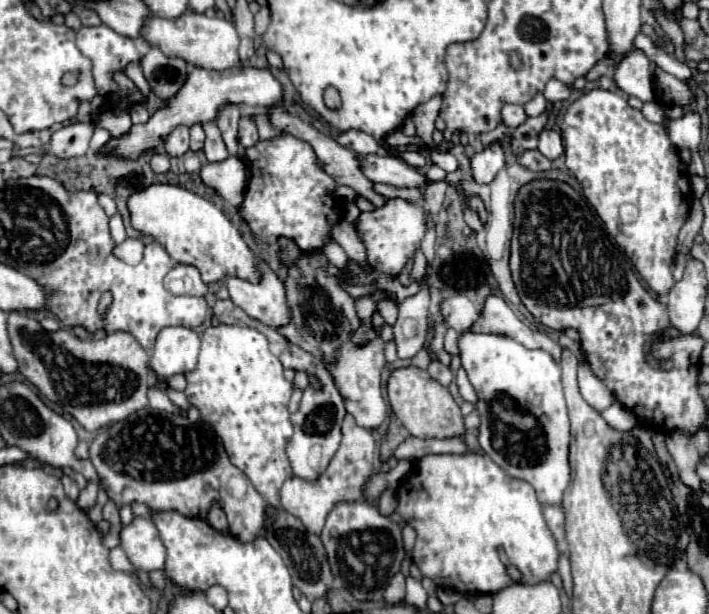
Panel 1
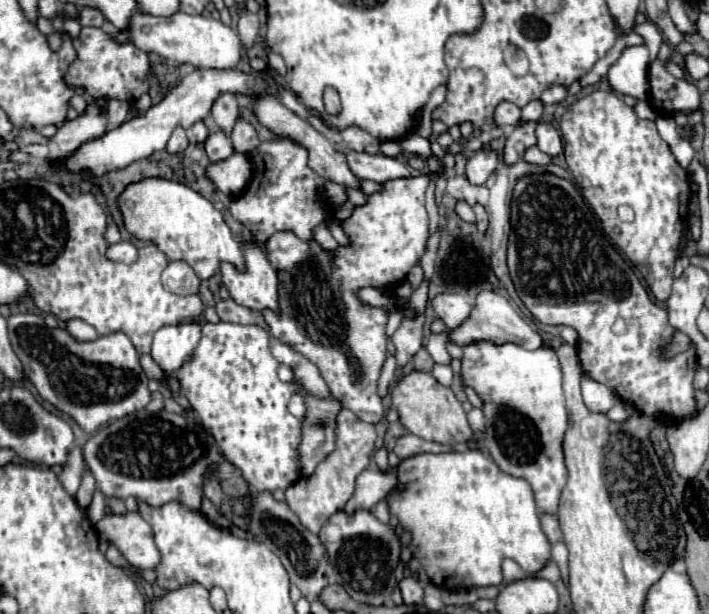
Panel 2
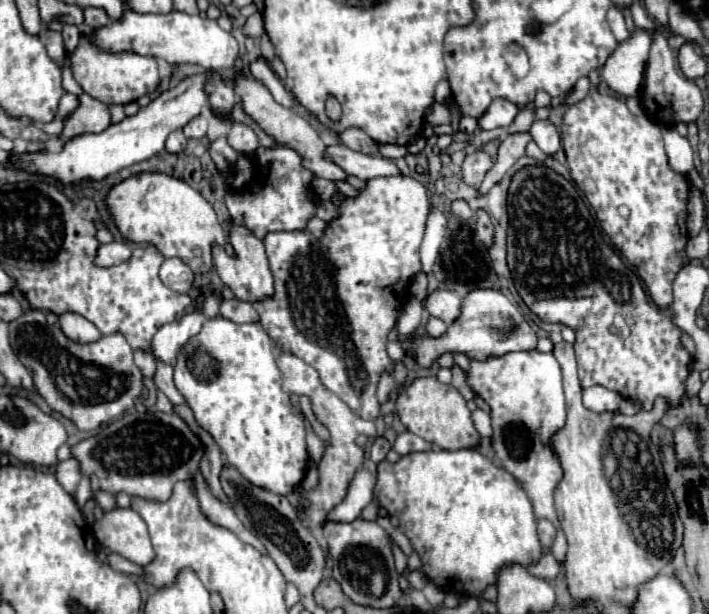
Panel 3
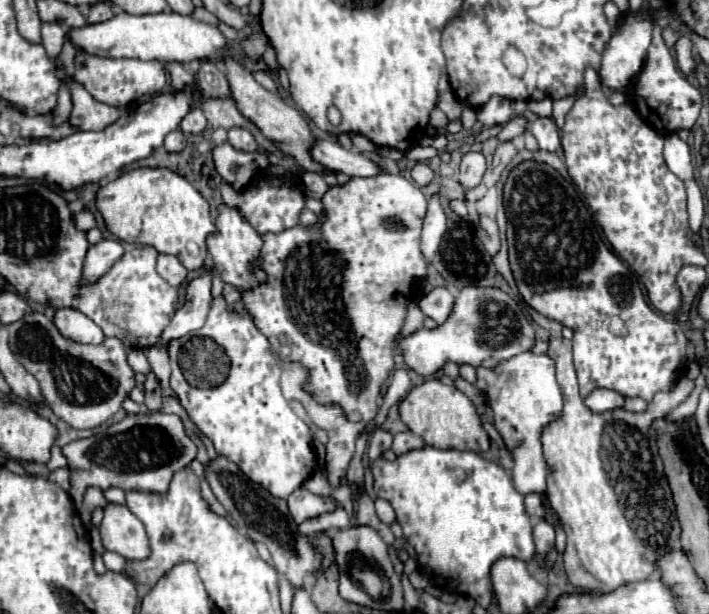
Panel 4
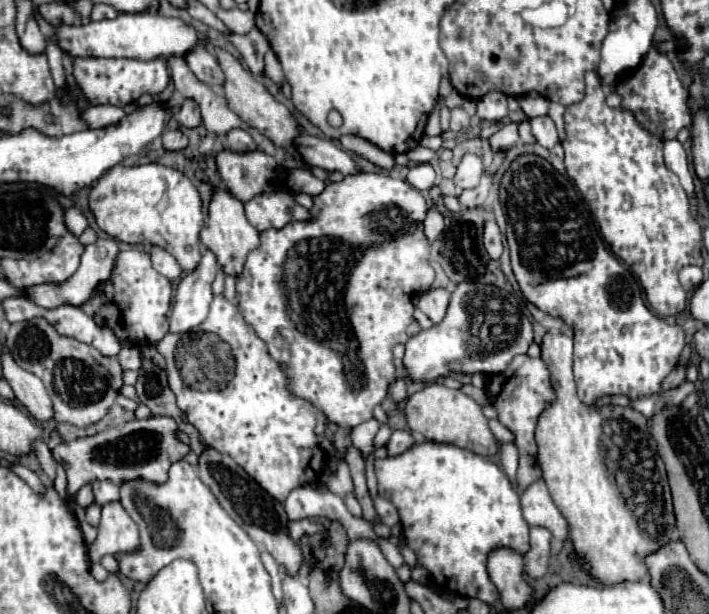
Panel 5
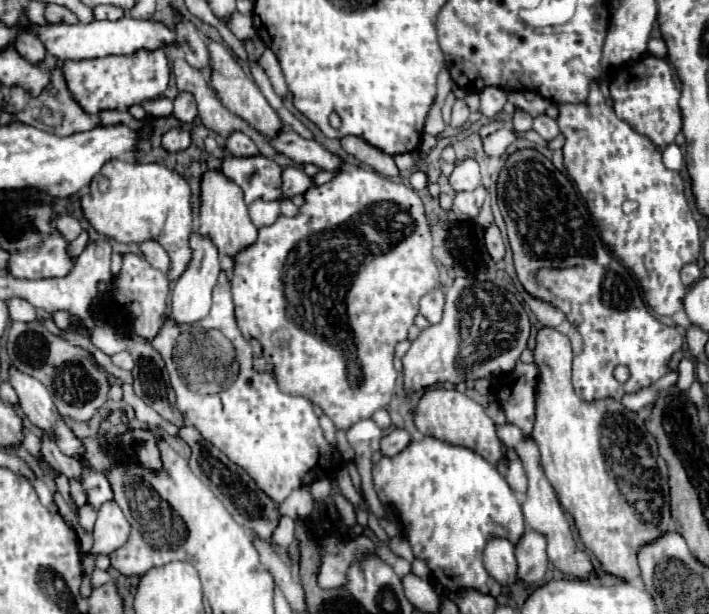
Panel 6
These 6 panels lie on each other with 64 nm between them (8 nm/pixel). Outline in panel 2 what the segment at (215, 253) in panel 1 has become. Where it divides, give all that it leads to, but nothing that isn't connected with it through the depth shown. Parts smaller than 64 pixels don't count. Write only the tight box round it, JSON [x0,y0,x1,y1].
[118,178,244,280]

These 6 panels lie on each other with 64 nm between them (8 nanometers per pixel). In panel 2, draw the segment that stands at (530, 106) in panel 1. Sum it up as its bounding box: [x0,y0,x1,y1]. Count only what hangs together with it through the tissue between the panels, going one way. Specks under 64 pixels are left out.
[520,100,542,122]

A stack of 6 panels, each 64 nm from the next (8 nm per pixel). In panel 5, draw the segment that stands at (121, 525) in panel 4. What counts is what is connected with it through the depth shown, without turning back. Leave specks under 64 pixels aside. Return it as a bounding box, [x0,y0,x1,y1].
[88,502,138,564]

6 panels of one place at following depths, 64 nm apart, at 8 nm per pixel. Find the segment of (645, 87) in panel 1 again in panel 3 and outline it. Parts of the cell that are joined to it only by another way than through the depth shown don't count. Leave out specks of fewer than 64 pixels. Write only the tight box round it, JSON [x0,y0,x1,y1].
[600,30,652,96]

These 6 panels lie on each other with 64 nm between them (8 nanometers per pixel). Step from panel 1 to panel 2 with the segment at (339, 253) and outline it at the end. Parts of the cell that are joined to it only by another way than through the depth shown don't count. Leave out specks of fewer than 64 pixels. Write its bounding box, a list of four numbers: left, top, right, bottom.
[312,222,338,250]

